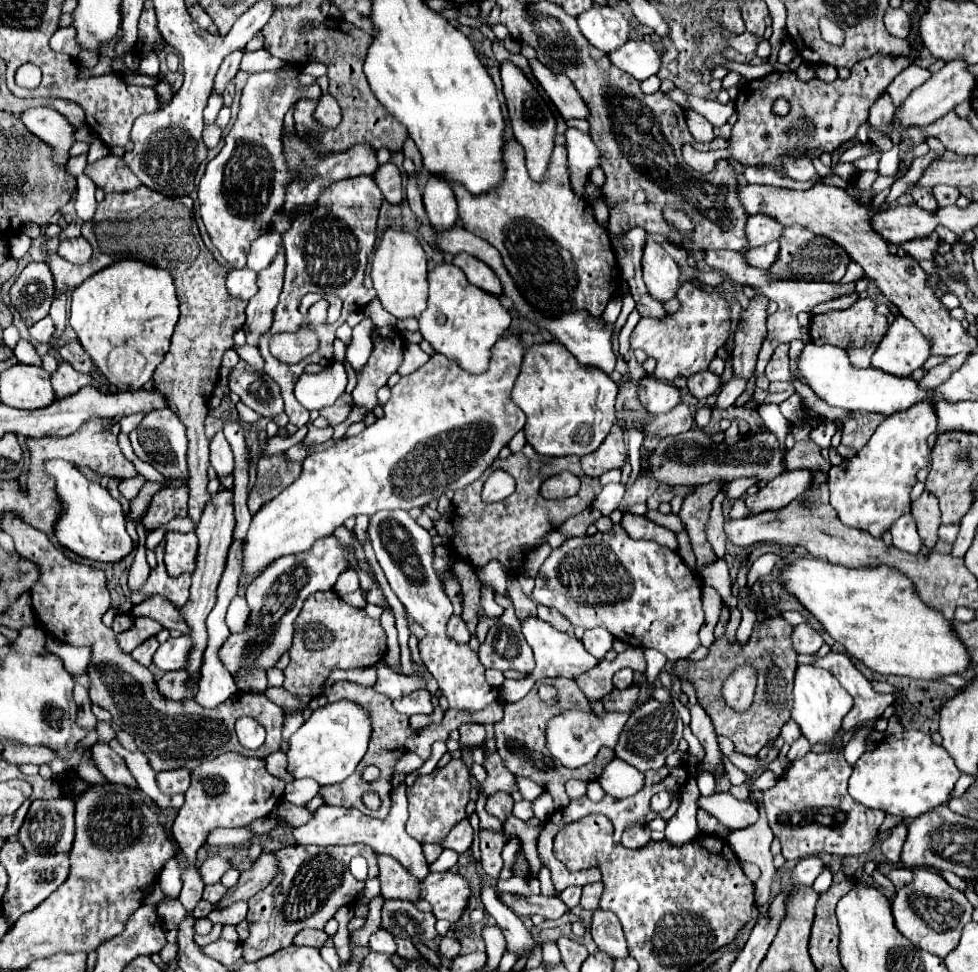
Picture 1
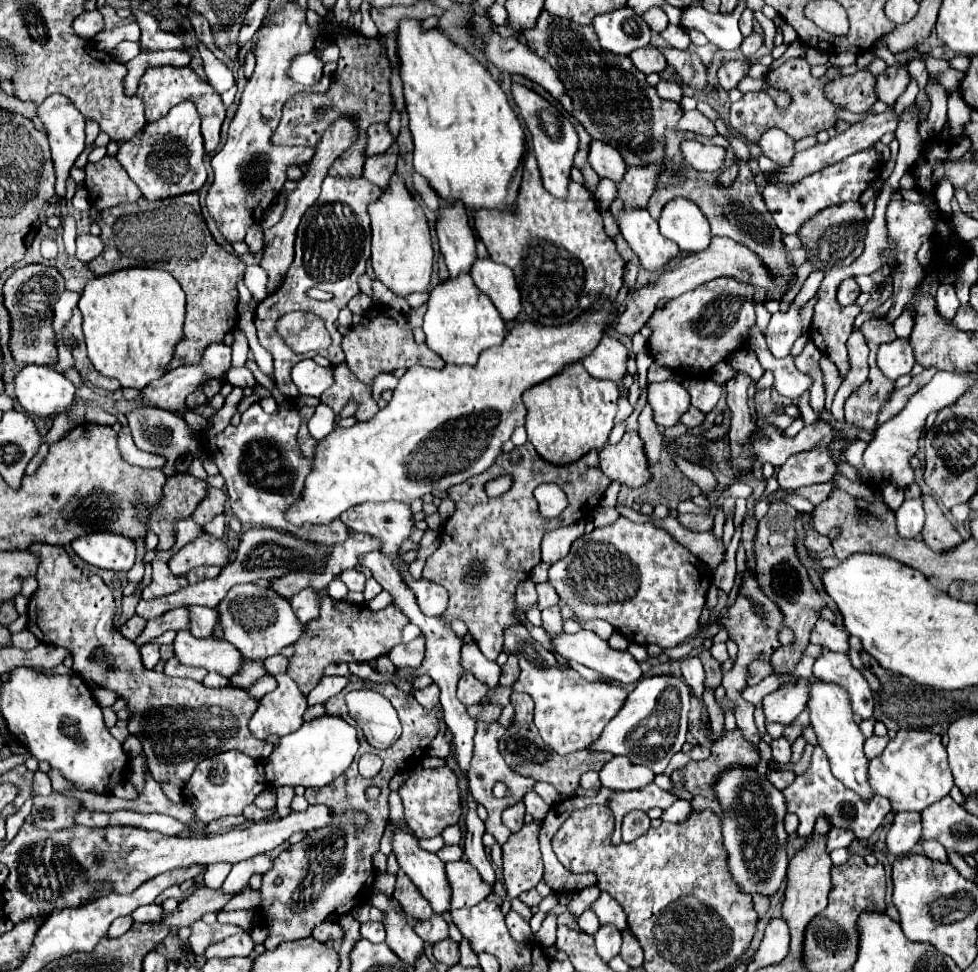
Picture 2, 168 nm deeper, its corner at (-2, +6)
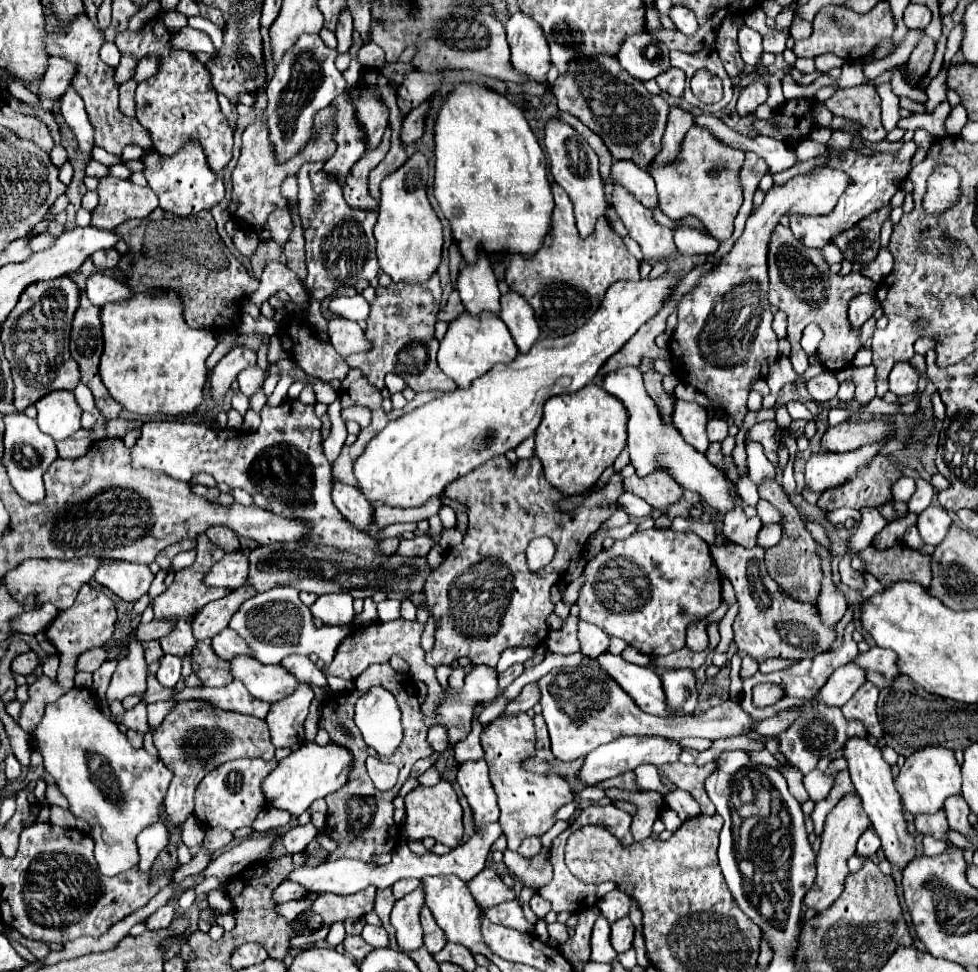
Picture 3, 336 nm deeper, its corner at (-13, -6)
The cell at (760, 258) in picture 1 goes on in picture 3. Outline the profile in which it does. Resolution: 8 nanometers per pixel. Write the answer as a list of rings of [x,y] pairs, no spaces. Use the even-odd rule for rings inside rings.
[[[828,243],[824,249],[822,249],[822,253],[824,253],[824,259],[826,259],[826,263],[828,265],[832,265],[832,263],[840,263],[844,257],[842,257],[842,251],[834,245],[834,243]]]

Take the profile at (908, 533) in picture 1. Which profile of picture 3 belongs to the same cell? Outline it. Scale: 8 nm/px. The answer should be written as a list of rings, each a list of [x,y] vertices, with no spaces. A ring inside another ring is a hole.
[[[930,505],[918,517],[920,535],[922,535],[924,543],[932,545],[932,547],[936,547],[938,543],[942,543],[942,539],[946,537],[950,525],[952,525],[952,519],[950,519],[950,515],[948,515],[948,511],[944,507]]]

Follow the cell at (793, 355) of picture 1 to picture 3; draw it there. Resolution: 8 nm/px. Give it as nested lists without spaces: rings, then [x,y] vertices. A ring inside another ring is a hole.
[[[824,371],[820,375],[807,381],[806,389],[818,403],[826,403],[834,399],[839,389],[839,382],[834,372]]]

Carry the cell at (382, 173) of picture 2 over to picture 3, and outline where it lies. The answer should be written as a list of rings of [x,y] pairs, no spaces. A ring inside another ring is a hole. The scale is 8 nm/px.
[[[390,117],[390,125],[392,125],[392,147],[388,151],[388,155],[382,159],[382,163],[370,173],[368,177],[368,189],[370,189],[370,195],[378,201],[380,199],[380,183],[386,175],[390,175],[390,171],[396,171],[398,167],[402,167],[402,163],[408,159],[402,143],[400,143],[400,127],[402,127],[402,121],[396,121],[396,117]]]

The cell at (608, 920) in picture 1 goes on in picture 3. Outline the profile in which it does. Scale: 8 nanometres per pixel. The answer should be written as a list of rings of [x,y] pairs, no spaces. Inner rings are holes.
[[[618,889],[606,893],[600,901],[598,907],[602,911],[602,915],[606,915],[606,919],[610,923],[614,923],[616,919],[622,919],[622,915],[628,915],[630,911],[630,897]]]

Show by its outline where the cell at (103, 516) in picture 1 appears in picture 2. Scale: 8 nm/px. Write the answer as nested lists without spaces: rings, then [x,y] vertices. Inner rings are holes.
[[[91,531],[71,541],[73,551],[89,565],[129,571],[135,563],[135,543],[113,531]]]

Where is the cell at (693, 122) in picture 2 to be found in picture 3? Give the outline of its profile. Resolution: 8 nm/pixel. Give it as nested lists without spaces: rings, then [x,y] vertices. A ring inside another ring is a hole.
[[[690,127],[686,137],[682,139],[680,155],[674,163],[664,167],[654,167],[650,163],[646,171],[654,177],[660,211],[670,219],[682,219],[686,215],[696,215],[704,227],[716,235],[718,241],[728,239],[734,231],[732,223],[742,205],[742,187],[738,183],[738,171],[744,163],[744,153],[718,143],[710,131],[702,131],[700,127]]]

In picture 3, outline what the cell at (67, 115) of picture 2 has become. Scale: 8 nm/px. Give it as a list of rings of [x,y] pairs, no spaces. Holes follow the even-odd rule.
[[[68,87],[66,93],[62,95],[62,117],[64,123],[74,131],[80,149],[84,153],[90,153],[94,147],[94,129],[84,111],[82,97],[76,93],[74,87]]]

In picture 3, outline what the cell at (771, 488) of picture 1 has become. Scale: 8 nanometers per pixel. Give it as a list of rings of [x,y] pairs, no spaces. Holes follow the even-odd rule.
[[[886,441],[864,445],[848,453],[816,453],[806,463],[806,485],[812,491],[826,491],[830,487],[842,485],[846,479],[854,477],[856,469],[866,465]]]

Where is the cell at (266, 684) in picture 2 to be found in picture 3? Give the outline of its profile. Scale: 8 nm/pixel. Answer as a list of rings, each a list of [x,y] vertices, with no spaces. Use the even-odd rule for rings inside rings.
[[[232,681],[226,687],[220,689],[212,689],[212,687],[200,687],[200,689],[192,689],[186,687],[178,693],[174,693],[174,701],[184,701],[184,699],[202,699],[212,703],[214,707],[226,709],[226,711],[238,711],[238,713],[246,713],[258,719],[266,719],[270,705],[268,703],[258,703],[258,699],[254,699],[242,681]]]

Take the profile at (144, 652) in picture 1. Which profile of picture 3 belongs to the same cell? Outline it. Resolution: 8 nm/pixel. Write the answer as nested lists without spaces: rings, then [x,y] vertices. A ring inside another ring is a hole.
[[[164,655],[160,659],[160,669],[158,669],[158,681],[164,687],[176,687],[180,681],[180,671],[182,671],[182,659],[178,659],[176,655]]]

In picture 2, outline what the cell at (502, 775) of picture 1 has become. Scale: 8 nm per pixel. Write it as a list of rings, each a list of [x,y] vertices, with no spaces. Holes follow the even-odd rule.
[[[479,721],[479,723],[477,723],[473,759],[471,759],[471,765],[469,765],[469,771],[467,771],[469,789],[471,789],[473,799],[475,799],[477,803],[481,803],[481,805],[487,809],[485,831],[487,831],[487,833],[491,833],[499,845],[503,845],[503,843],[507,841],[507,837],[511,835],[511,831],[507,831],[507,827],[505,827],[505,825],[503,825],[503,821],[501,821],[501,811],[503,811],[503,807],[509,807],[511,803],[521,801],[521,799],[523,799],[523,795],[525,795],[527,791],[531,791],[531,789],[533,789],[533,785],[535,785],[535,781],[533,781],[533,779],[523,777],[523,775],[515,773],[513,769],[509,769],[509,767],[507,767],[507,763],[505,763],[505,759],[501,757],[501,753],[499,753],[499,749],[497,749],[497,743],[499,743],[499,739],[501,739],[501,735],[503,735],[505,731],[507,731],[507,729],[505,729],[505,727],[501,727],[497,721],[495,721],[495,723],[483,723],[483,721]],[[497,781],[503,781],[503,783],[509,787],[509,793],[507,793],[507,797],[505,797],[505,799],[495,799],[495,797],[493,797],[493,793],[491,793],[491,791],[493,791],[493,785],[495,785]]]

